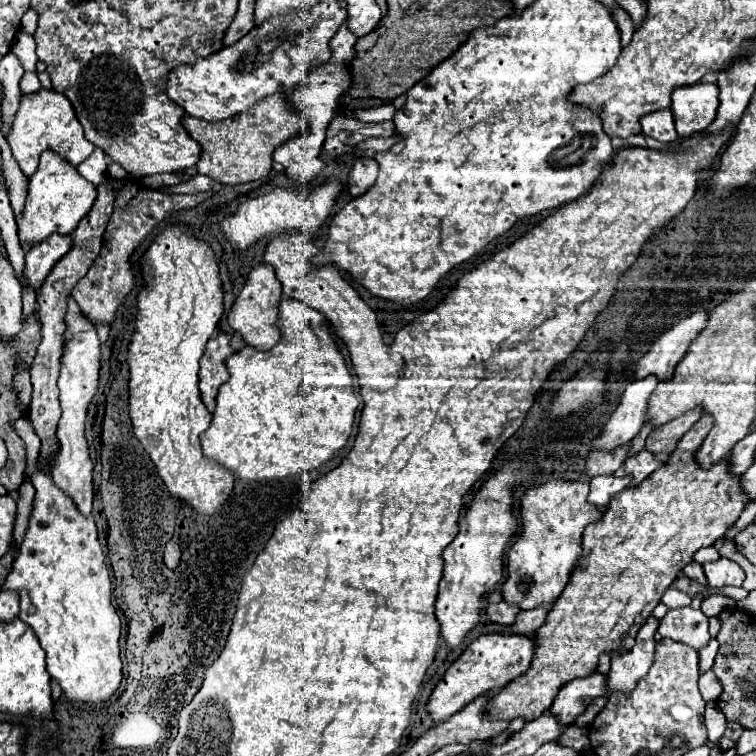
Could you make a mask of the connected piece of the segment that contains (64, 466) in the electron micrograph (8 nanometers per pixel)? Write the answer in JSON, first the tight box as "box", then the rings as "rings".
{"box":[52,296,100,514],"rings":[[[72,296],[66,300],[66,332],[64,332],[64,344],[62,344],[62,356],[60,356],[60,376],[58,376],[58,388],[60,388],[60,406],[62,406],[62,418],[58,424],[58,440],[60,440],[60,452],[52,466],[52,480],[62,492],[66,492],[74,504],[80,508],[80,512],[90,514],[92,512],[92,462],[88,454],[88,444],[84,438],[84,420],[86,420],[86,408],[92,400],[92,396],[98,390],[98,368],[100,368],[100,340],[96,334],[94,324],[86,320],[80,306],[74,302]]]}

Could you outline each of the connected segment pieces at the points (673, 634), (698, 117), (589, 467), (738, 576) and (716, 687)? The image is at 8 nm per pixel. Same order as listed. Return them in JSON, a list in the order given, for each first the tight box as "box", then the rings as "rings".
[{"box":[658,606,710,650],"rings":[[[690,606],[668,610],[666,616],[660,620],[658,632],[662,634],[662,638],[672,638],[696,650],[706,646],[710,640],[708,618],[704,616],[702,610],[694,610]]]},{"box":[672,84,718,138],"rings":[[[692,84],[692,88],[676,88],[672,94],[672,112],[676,130],[682,138],[706,130],[718,112],[718,86]]]},{"box":[584,444,628,478],"rings":[[[626,444],[626,448],[618,448],[616,452],[592,452],[588,456],[584,476],[592,478],[598,474],[606,474],[606,476],[614,474],[624,464],[626,450],[628,450],[628,444]]]},{"box":[704,558,744,588],"rings":[[[720,558],[716,562],[706,562],[704,574],[706,574],[708,586],[712,586],[712,588],[742,586],[742,582],[744,582],[744,570],[728,558]]]},{"box":[700,672,720,702],"rings":[[[706,672],[700,676],[700,692],[706,702],[716,702],[720,696],[720,682],[712,672]]]}]

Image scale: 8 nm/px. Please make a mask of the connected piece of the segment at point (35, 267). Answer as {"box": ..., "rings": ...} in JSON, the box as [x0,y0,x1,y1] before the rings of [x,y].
{"box":[26,232,72,290],"rings":[[[54,232],[52,236],[44,238],[42,242],[34,244],[26,252],[26,282],[34,290],[42,286],[44,278],[48,276],[50,268],[72,248],[72,236],[70,234],[58,234]]]}

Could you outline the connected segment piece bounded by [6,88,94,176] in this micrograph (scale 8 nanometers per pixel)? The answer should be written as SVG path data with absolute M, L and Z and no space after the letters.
M40 88L34 94L24 94L20 100L20 110L16 112L14 126L10 136L6 138L14 158L18 160L22 172L26 176L32 176L38 166L38 158L44 150L54 150L66 160L72 162L72 166L78 166L82 160L86 160L94 152L94 144L86 140L82 126L78 124L78 118L74 114L74 108L70 100L56 90Z

